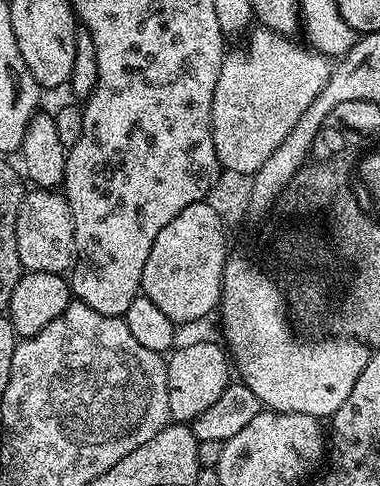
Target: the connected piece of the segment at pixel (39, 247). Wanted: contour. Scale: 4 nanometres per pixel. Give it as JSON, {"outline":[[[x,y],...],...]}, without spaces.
{"outline":[[[32,189],[25,194],[18,209],[16,240],[20,266],[24,271],[64,275],[73,266],[76,258],[74,221],[70,205],[59,190]]]}

